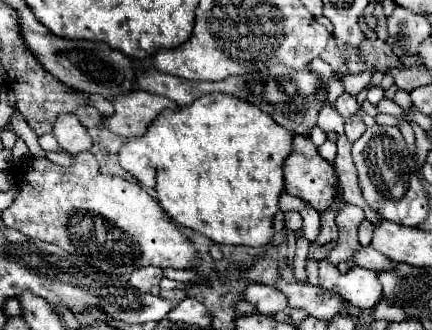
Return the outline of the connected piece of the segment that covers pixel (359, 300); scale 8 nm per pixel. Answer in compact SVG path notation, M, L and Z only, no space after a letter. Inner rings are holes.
M327 261L319 263L319 285L323 289L333 289L347 303L359 309L373 309L383 295L377 273L373 273L371 269L351 267L341 275L339 269Z

